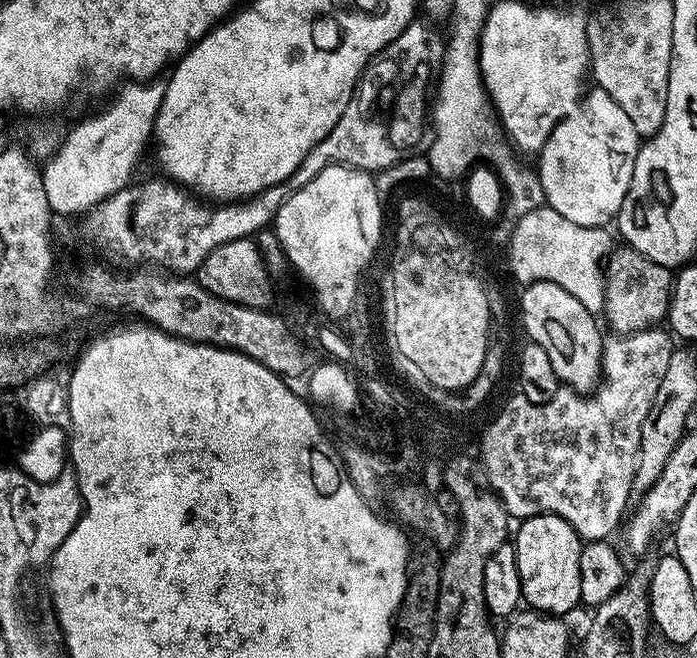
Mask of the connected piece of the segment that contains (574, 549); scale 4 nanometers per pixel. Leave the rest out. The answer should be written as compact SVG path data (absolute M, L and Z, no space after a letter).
M531 516L529 520L519 521L514 532L516 557L518 558L518 578L520 595L529 609L547 612L561 618L567 617L572 607L580 604L580 550L582 541L578 533L561 516Z

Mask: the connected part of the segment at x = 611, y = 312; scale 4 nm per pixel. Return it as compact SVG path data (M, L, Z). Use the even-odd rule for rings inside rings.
M618 248L606 260L603 319L608 319L611 331L616 334L641 332L647 328L657 327L667 317L668 307L672 301L673 269L658 262L650 262L650 258L638 254L638 250L633 248Z

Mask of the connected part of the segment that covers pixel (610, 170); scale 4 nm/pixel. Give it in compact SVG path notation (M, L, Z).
M601 88L589 89L581 99L579 107L554 128L542 151L537 155L536 173L542 182L547 207L580 226L594 228L609 225L620 212L626 191L630 188L634 162L637 161L637 150L641 143L641 137L638 136L622 106Z

